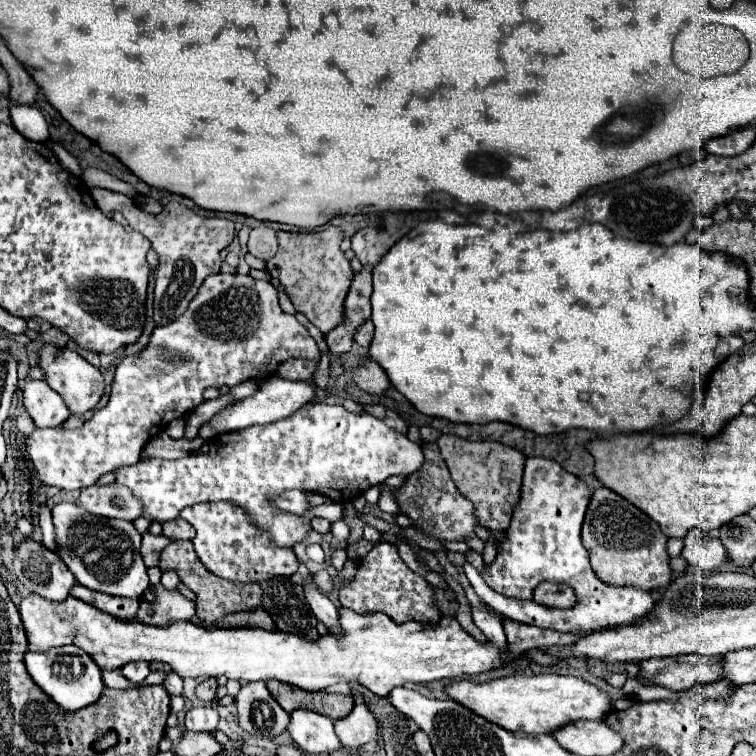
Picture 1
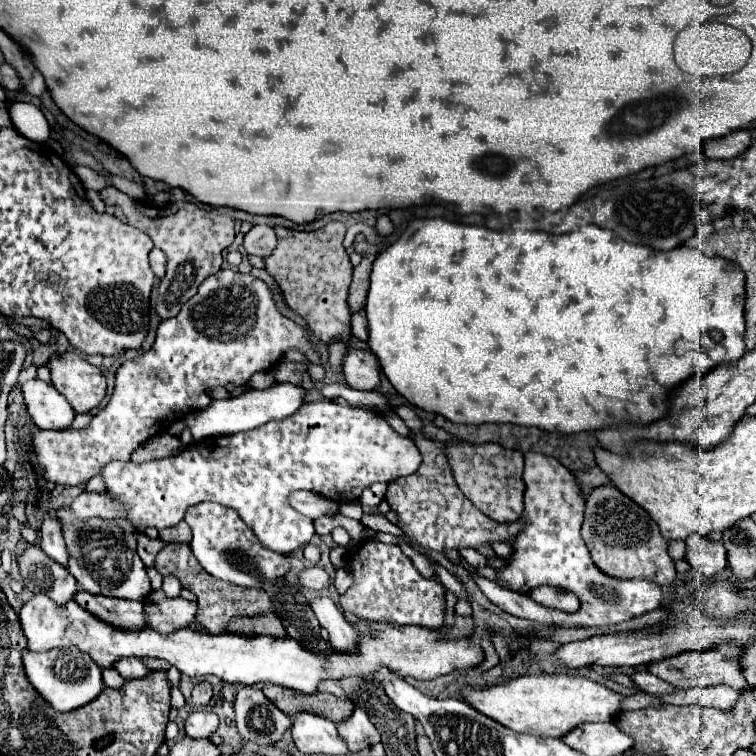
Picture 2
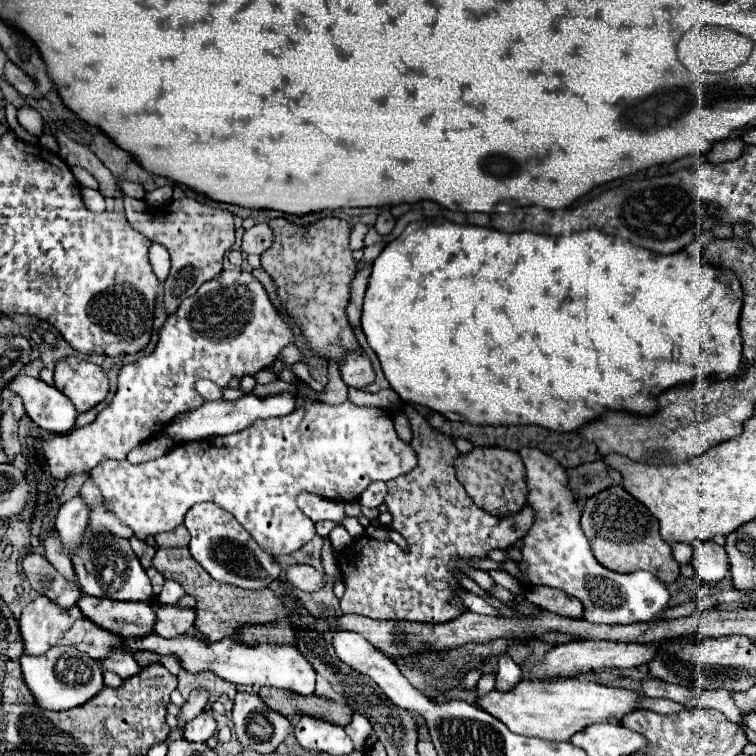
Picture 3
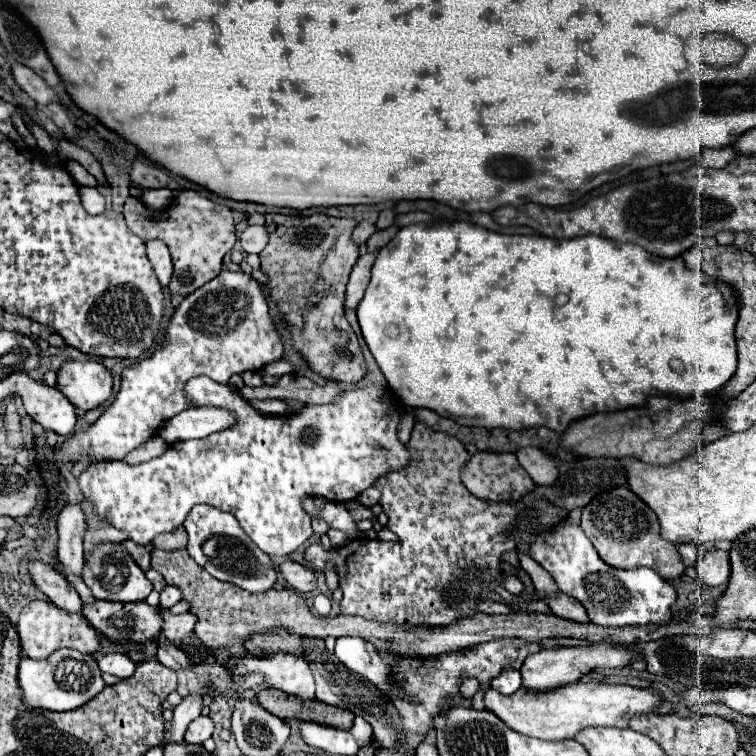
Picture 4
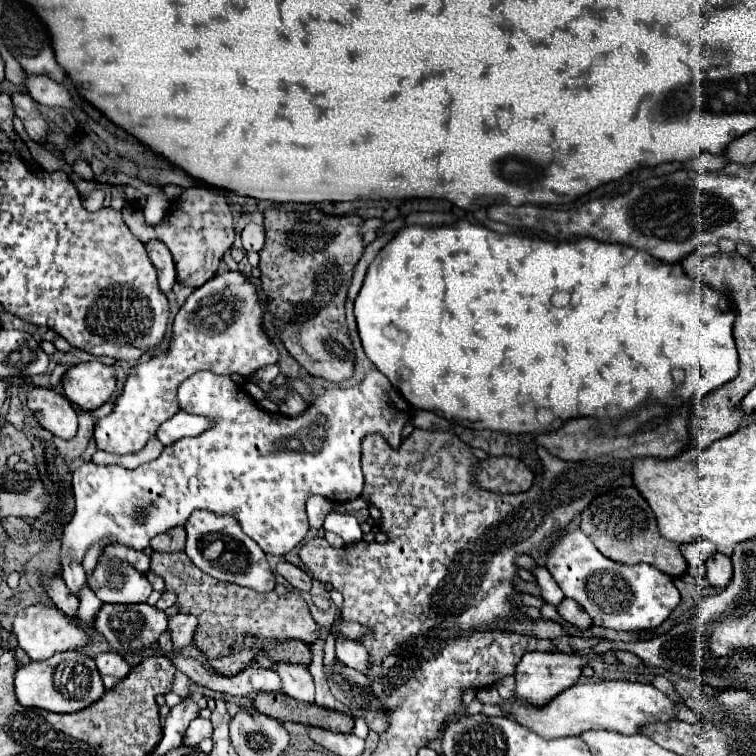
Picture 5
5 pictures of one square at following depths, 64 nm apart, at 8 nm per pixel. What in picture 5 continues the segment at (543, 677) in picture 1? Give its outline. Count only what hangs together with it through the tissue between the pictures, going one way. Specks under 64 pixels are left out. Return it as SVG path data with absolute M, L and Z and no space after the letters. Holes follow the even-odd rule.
M600 680L588 684L574 684L560 692L548 706L532 708L518 704L516 700L502 702L504 714L512 716L518 724L530 728L542 738L560 736L580 736L588 730L610 730L618 734L640 734L642 728L656 722L676 720L676 700L666 692L658 690L654 684L646 682L626 682L626 680ZM494 686L480 690L480 692L476 694L476 698L478 698L482 704L498 704L498 702L500 702L500 696L498 696L498 692L496 692Z

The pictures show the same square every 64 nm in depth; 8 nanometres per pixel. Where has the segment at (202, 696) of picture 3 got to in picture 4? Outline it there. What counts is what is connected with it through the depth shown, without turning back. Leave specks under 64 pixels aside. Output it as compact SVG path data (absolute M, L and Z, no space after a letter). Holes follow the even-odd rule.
M186 696L174 708L174 716L172 716L172 722L168 728L168 738L164 740L164 746L172 744L172 742L184 742L184 732L186 732L188 724L200 716L200 710L202 710L202 698Z

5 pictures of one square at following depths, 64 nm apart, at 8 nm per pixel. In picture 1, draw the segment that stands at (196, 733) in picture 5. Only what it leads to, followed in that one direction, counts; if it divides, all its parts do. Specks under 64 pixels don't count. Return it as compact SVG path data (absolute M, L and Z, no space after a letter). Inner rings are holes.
M194 706L188 710L184 724L190 732L216 732L218 712L212 706Z

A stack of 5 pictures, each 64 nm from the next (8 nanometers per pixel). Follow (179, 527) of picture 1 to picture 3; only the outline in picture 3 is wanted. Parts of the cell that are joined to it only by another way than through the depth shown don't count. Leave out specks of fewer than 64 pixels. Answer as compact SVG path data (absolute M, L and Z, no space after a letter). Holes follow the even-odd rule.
M180 526L176 530L170 530L170 532L156 534L154 538L156 538L158 548L182 548L182 546L188 546L188 530L184 526Z

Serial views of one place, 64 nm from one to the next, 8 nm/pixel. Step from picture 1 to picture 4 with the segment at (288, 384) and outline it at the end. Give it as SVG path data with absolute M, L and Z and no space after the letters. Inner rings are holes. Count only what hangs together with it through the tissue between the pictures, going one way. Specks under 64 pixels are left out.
M252 400L250 404L254 410L266 416L282 416L284 412L288 412L288 404L284 400ZM188 408L164 422L158 436L166 444L174 444L190 438L204 438L212 432L232 426L236 420L228 410L220 408Z

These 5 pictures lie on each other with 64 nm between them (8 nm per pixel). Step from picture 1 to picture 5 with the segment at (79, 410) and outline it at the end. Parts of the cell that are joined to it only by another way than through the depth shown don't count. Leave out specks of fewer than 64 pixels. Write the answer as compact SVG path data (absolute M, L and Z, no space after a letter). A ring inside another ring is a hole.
M98 360L82 362L74 368L68 368L62 378L62 390L66 398L82 410L96 410L116 390L116 370L114 366L102 364Z

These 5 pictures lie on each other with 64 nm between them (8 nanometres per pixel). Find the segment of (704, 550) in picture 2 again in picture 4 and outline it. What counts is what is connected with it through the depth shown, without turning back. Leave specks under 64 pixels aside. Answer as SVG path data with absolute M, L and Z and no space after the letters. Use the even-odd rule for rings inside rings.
M710 548L706 554L700 556L698 562L698 576L708 584L708 586L720 586L726 584L730 578L730 558L728 552Z

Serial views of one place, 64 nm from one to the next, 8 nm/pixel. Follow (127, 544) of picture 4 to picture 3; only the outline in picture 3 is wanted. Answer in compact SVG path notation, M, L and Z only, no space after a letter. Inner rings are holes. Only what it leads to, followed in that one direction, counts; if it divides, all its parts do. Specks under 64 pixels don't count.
M130 538L130 546L132 546L134 554L138 556L140 564L142 564L144 568L150 568L150 566L152 566L152 556L154 556L156 548L154 548L154 546L148 546L146 542L142 542L142 540L138 540L138 538Z

